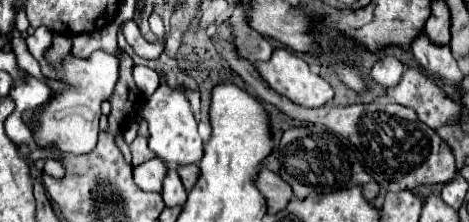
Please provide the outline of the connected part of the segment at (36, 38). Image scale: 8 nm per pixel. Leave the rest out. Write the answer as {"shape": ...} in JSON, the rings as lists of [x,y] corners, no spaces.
{"shape":[[[38,27],[32,35],[26,37],[26,45],[28,45],[30,53],[40,61],[42,73],[46,77],[60,79],[60,81],[68,83],[72,89],[54,93],[54,97],[50,99],[50,105],[38,117],[38,123],[36,123],[38,129],[32,131],[34,139],[40,147],[54,143],[58,149],[70,151],[76,155],[90,153],[96,147],[96,139],[98,139],[100,103],[110,97],[110,93],[118,81],[118,57],[108,55],[104,51],[94,51],[88,59],[76,59],[70,55],[70,59],[64,63],[64,71],[56,71],[44,61],[44,51],[50,47],[50,39],[52,39],[52,31],[46,27]]]}

